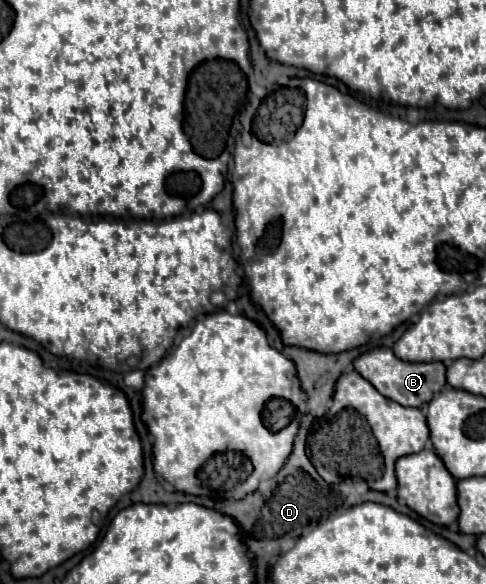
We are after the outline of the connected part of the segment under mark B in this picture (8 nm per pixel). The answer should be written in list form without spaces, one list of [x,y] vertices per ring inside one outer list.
[[[374,348],[354,360],[354,368],[386,398],[414,408],[426,408],[426,404],[446,386],[444,362],[404,362],[390,348]]]

